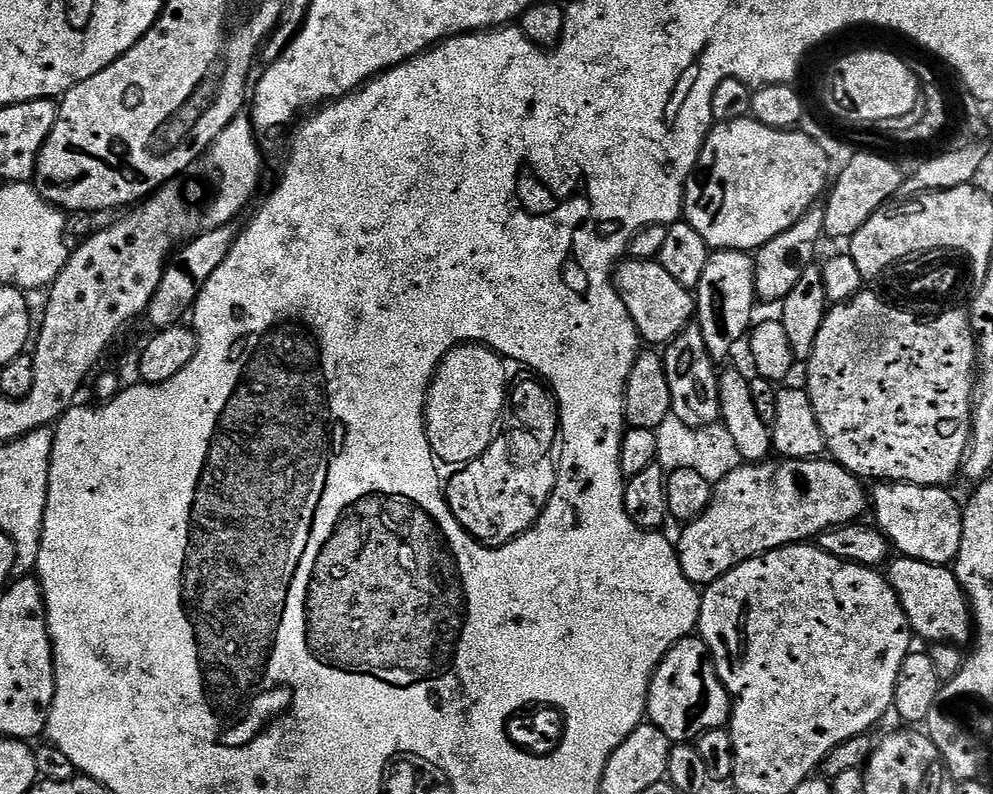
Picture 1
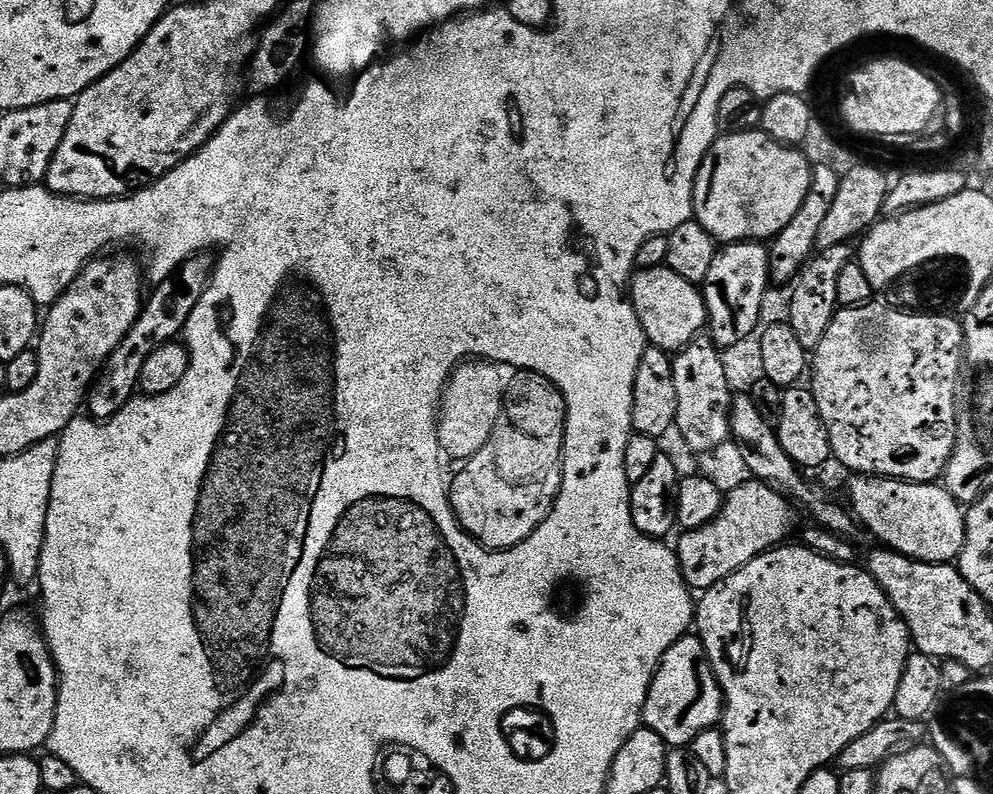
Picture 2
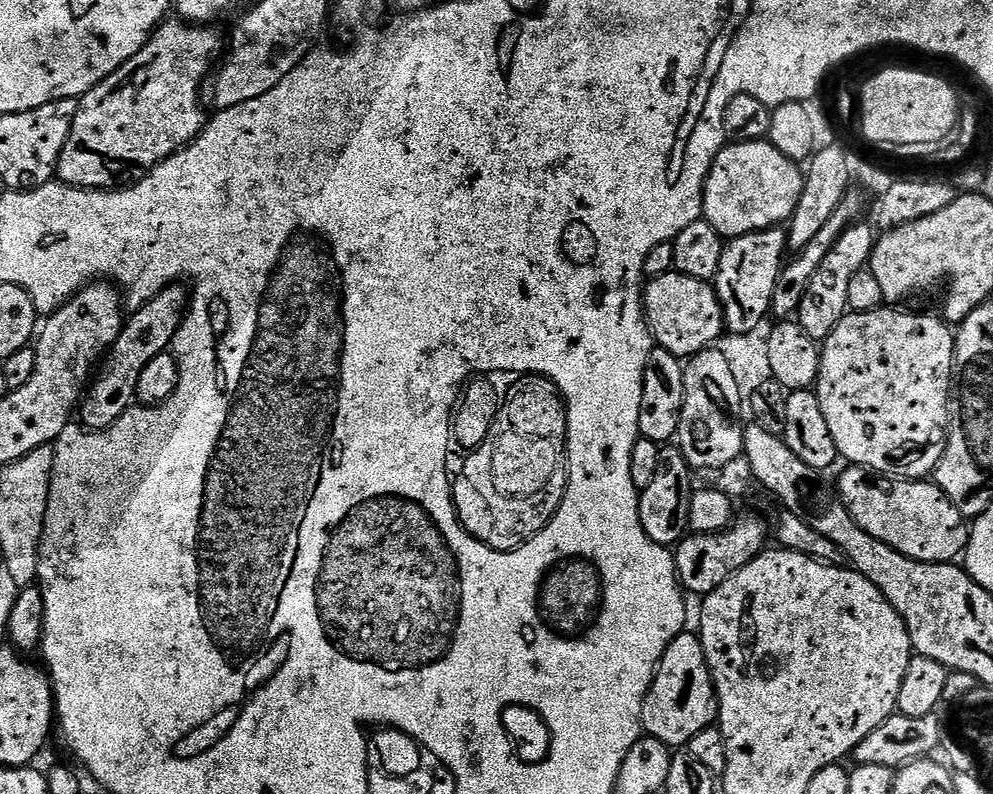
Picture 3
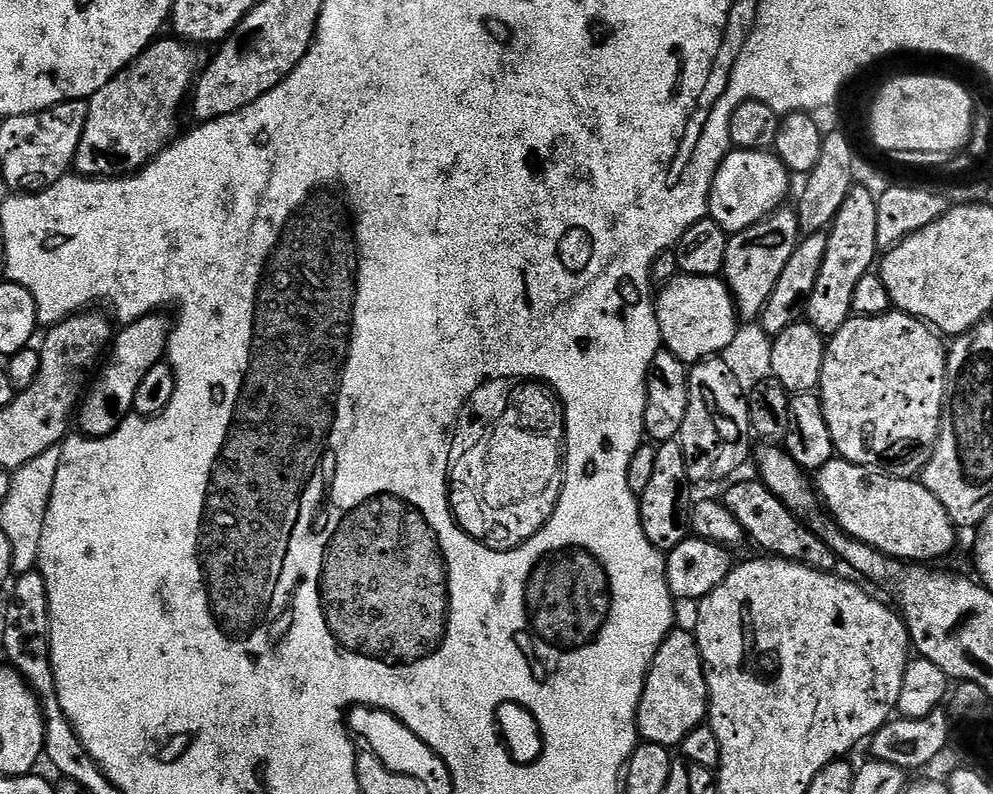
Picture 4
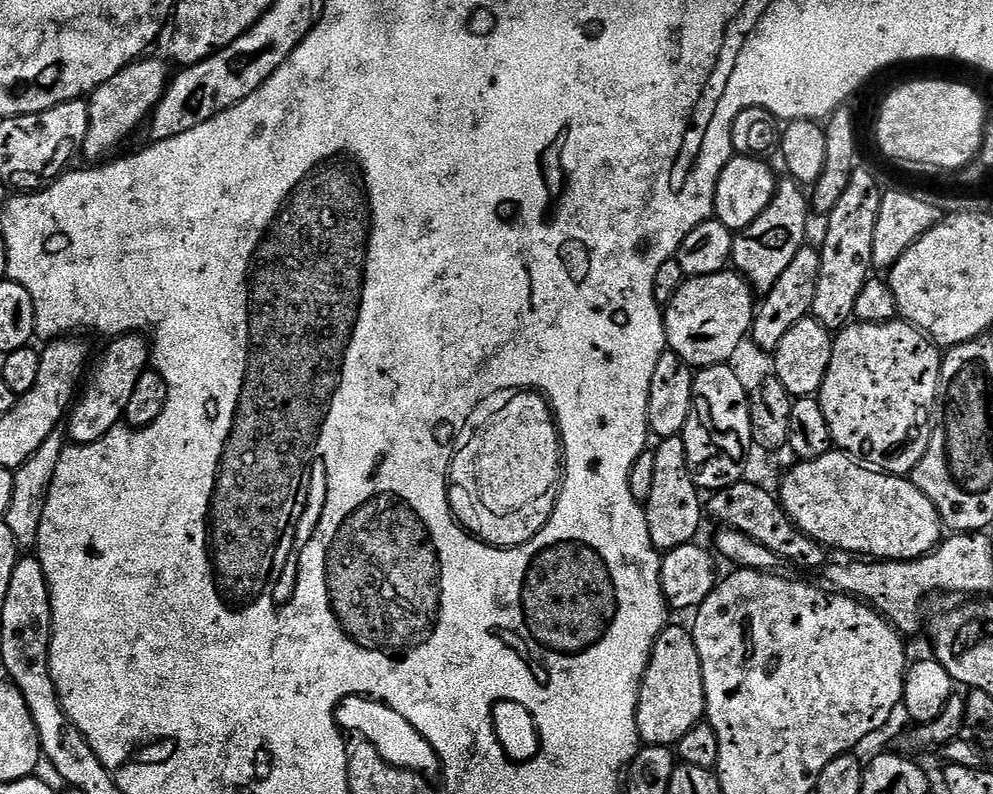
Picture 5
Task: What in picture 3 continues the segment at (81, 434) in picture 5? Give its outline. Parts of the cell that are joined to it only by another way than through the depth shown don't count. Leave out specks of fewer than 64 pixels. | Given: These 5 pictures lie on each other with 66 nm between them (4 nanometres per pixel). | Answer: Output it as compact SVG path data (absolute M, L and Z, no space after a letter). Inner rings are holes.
M180 282L168 284L157 296L150 298L150 302L139 305L133 316L131 313L125 319L124 329L118 334L99 369L100 380L93 379L82 397L78 420L83 427L89 430L109 428L133 407L142 370L153 358L158 358L158 354L171 349L184 317L188 315L190 292L184 286Z

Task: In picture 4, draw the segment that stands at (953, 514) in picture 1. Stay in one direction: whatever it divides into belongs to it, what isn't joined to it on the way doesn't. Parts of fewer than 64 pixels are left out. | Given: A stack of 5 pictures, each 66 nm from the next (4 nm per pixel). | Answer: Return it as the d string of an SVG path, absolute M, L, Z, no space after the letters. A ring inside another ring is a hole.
M833 458L826 466L818 469L814 483L828 515L847 536L858 538L896 560L936 562L932 560L942 559L956 544L958 529L952 523L950 514L946 514L946 506L942 506L942 502L938 502L938 498L934 498L934 494L930 494L930 490L926 490L922 482L912 478L889 476L883 471L866 468L862 464Z

